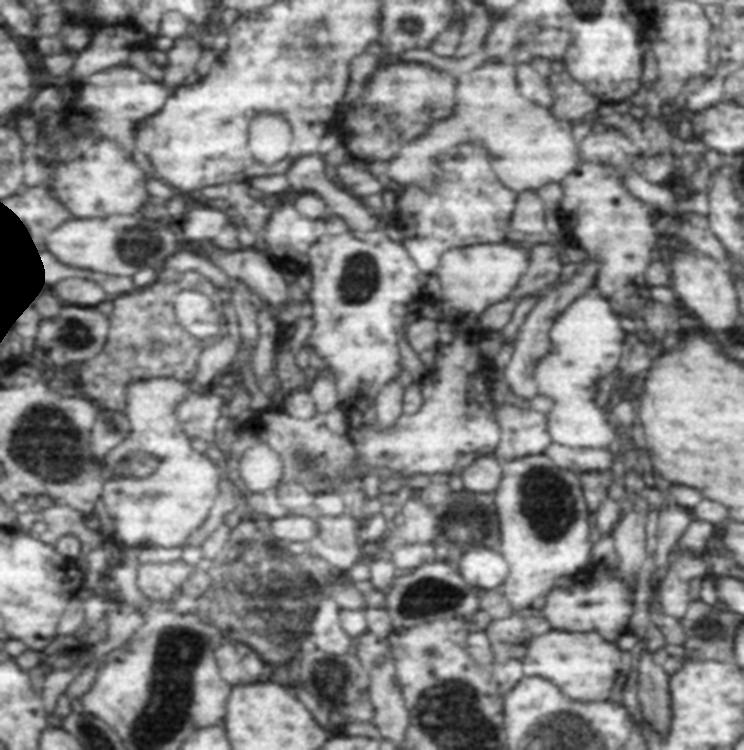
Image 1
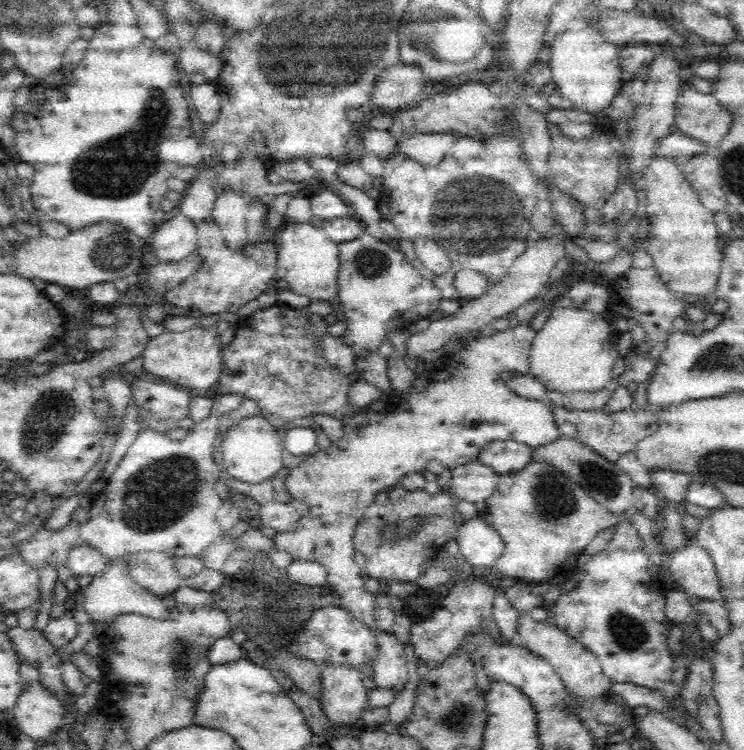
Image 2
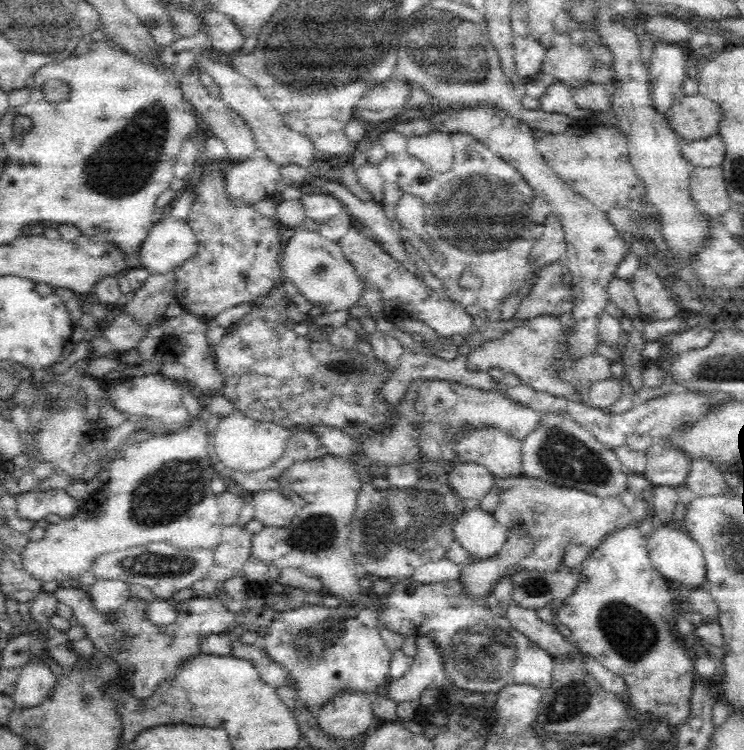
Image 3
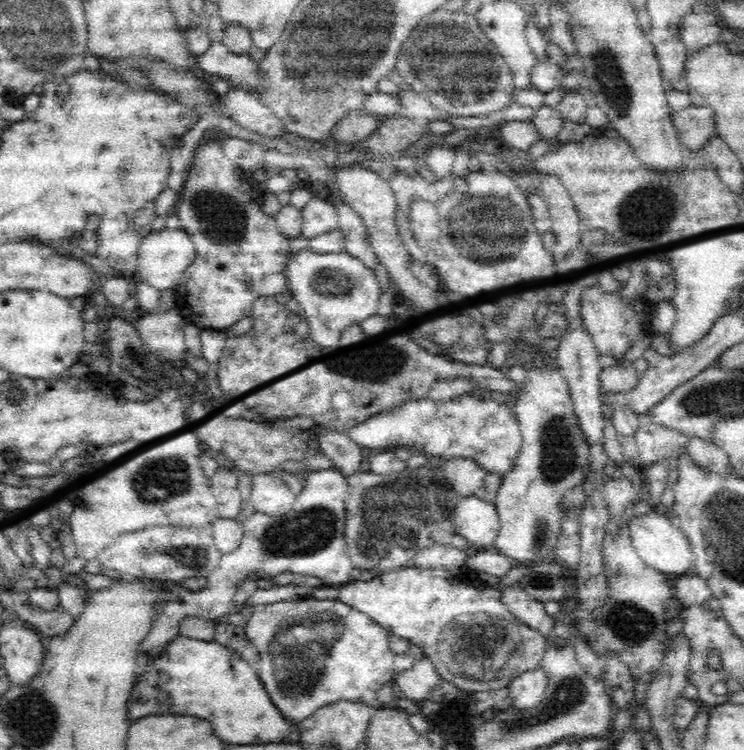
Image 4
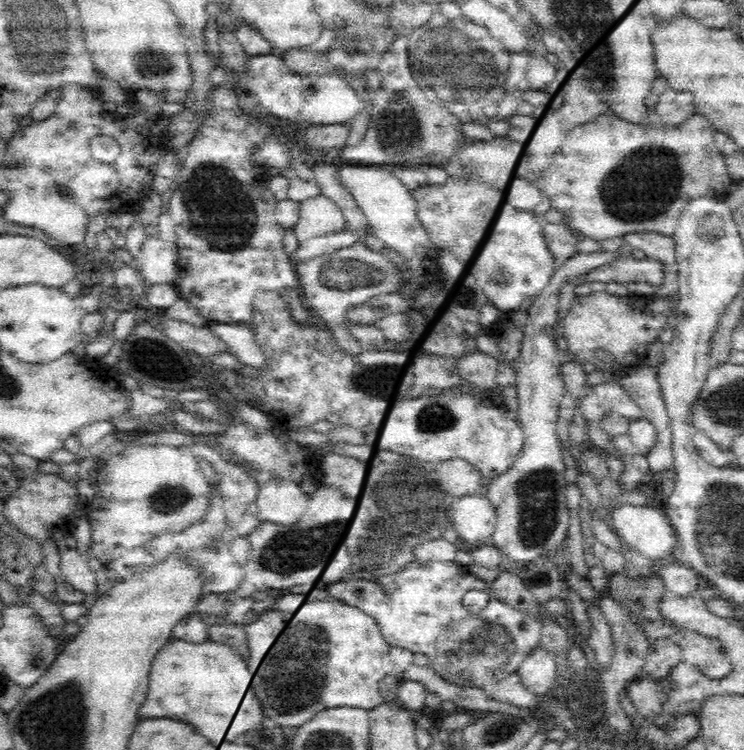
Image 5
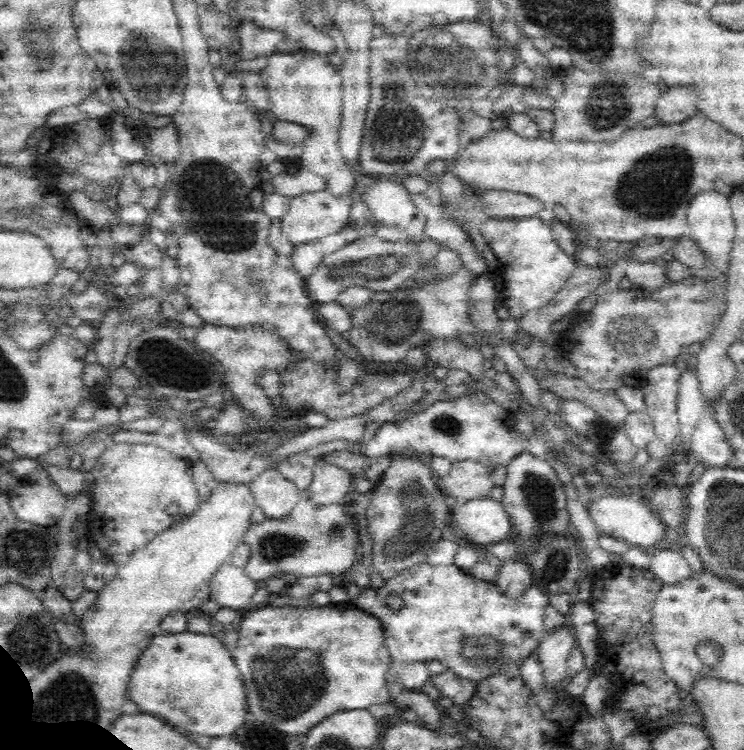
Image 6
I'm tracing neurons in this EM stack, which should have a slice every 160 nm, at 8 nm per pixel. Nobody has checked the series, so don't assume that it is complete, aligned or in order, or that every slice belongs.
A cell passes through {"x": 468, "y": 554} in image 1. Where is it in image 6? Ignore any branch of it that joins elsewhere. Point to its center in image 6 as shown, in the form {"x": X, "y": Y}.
{"x": 486, "y": 522}

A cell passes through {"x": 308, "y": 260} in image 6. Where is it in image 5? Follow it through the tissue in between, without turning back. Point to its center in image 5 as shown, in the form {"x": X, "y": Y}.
{"x": 326, "y": 245}

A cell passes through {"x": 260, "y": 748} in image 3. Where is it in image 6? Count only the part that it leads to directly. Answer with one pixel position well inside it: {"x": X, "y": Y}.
{"x": 191, "y": 679}

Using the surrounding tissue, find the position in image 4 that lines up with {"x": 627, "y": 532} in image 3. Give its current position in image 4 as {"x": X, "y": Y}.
{"x": 625, "y": 527}

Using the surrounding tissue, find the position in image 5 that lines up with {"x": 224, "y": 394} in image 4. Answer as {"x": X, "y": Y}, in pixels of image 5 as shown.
{"x": 224, "y": 385}

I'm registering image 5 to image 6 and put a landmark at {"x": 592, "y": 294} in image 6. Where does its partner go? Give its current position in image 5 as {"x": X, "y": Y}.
{"x": 582, "y": 288}

